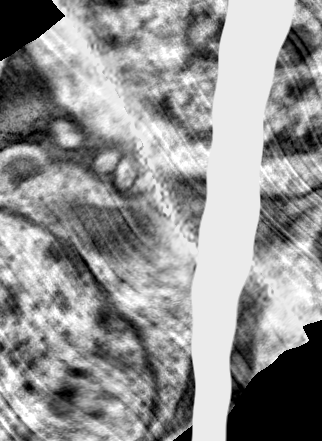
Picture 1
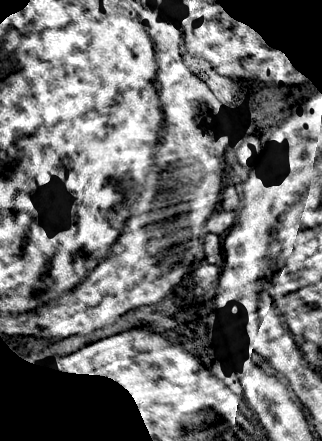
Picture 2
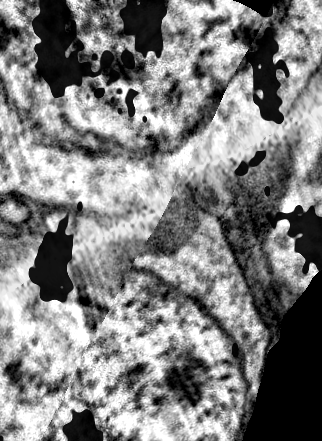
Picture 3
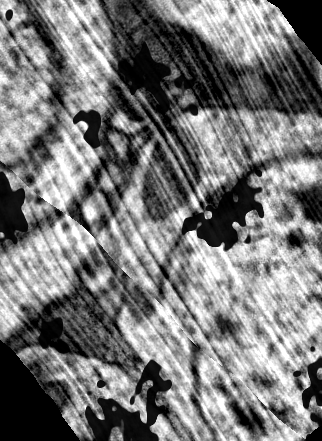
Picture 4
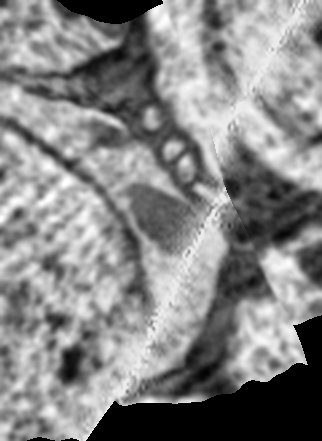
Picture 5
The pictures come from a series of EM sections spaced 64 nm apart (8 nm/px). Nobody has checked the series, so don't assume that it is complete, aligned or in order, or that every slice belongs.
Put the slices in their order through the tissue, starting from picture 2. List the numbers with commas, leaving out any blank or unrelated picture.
2, 1, 5, 3, 4

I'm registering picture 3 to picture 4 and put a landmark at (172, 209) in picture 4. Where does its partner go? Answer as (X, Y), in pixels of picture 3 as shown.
(99, 283)

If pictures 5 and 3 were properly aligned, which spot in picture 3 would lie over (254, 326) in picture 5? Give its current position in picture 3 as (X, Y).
(279, 247)

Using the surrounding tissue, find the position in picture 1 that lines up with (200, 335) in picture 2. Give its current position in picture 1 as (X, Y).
(195, 210)

